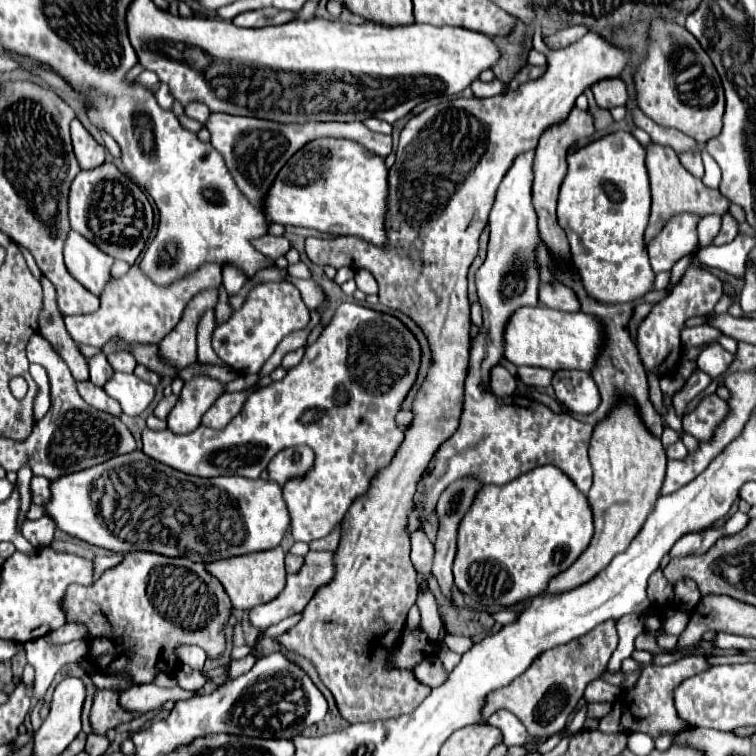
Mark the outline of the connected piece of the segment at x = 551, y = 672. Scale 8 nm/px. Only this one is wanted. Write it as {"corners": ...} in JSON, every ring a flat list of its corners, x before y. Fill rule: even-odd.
{"corners":[[604,621,600,623,600,627,596,627,596,631,590,631,588,635,582,635,580,639,572,639,572,643,566,643,564,647,554,647,552,651,544,651,534,663,532,667,528,667,528,671,524,671,524,675,520,675,520,679,514,679,508,687,504,689,496,689,492,691,492,695,488,695,488,703,484,703,484,721,496,713,498,709,506,709,510,713,514,713,526,727,526,731,532,737,548,737,552,733,558,733,564,729,568,715,574,711,576,703,582,699,584,695,584,687,592,681,598,679,600,673,606,669,614,649,618,645,618,635,616,635,616,621]]}

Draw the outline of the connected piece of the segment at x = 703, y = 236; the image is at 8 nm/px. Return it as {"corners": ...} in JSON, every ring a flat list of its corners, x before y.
{"corners":[[710,215,710,217,704,217,700,223,698,223,698,235,700,235,700,247,710,247,714,237,720,233,720,223,722,219,718,215]]}

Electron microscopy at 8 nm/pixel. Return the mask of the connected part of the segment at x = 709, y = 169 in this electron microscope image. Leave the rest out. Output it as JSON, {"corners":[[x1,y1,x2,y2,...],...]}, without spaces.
{"corners":[[702,145,702,161,704,161,704,169,706,169,706,173,704,173,704,183,708,185,708,187,718,187,720,185,720,167,718,167,718,163,710,157,710,153,706,151,706,145]]}

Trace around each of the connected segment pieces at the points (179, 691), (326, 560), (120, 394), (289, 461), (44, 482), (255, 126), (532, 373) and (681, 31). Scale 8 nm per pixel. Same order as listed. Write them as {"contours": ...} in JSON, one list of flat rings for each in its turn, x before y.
{"contours":[[[134,685,128,691,120,693,120,707,126,711,154,711,164,701,178,701,178,699,190,699,196,697,194,691,184,691,182,687,174,689,162,689,156,685]],[[310,551,310,553,306,555,304,567,302,567,298,573,288,575,286,587,284,587,284,591,282,591,276,599,272,599,270,603,264,603,264,605,260,605,260,607,250,609,250,623,262,633,262,631,268,629,270,625,276,625,276,623,280,623,282,619,286,619,288,615,300,613,300,611,306,607,306,603,312,599,314,591,316,591,320,585,328,583,328,581,332,579,332,575,334,575,332,553,330,553,330,551]],[[114,373,114,377,106,383,104,391,116,399,122,407,122,411,130,417,140,415,154,399,156,389,148,383,144,383,142,379,138,379,136,375,128,375,128,373]],[[288,447,274,455,268,467,268,475,278,485,284,485,294,475,304,475,314,463,314,451,310,447]],[[32,477,30,487,32,487,32,503,36,505,44,505,52,497,50,481,46,477]],[[212,113,206,129,212,135,212,145,218,149,218,153,224,157,238,189,246,195,246,199,256,205,264,213,264,199,278,175,278,171,284,167,284,163,302,149,308,141,316,137,348,137,358,143,362,143,366,149,370,149,376,155,386,157,392,151,392,137,370,131,364,123,276,123,256,117,236,117,226,113]],[[520,367,518,377,530,387,548,387,552,383,552,371,540,367]],[[656,21,652,25,652,45,650,45,646,61,640,65,640,69,634,77,634,83,638,89,640,109,650,119,654,119,658,125,678,129,678,131,694,137,700,145,720,133,722,115,724,115,724,87,720,81,720,75,716,73,708,53,700,47,698,39,692,33,688,33,684,27,680,27,676,23,668,23,668,21]]]}

